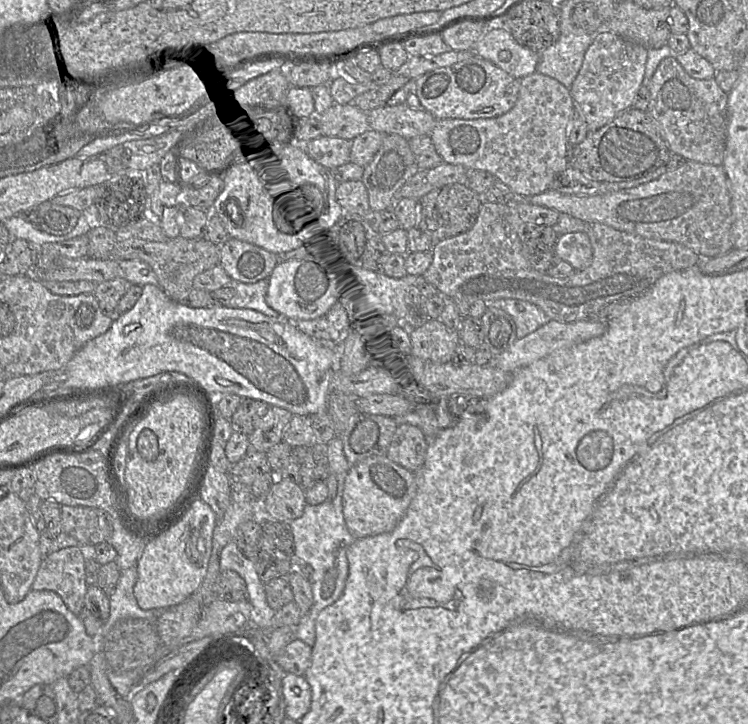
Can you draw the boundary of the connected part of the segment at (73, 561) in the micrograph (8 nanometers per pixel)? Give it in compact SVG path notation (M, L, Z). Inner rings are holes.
M80 546L62 548L42 559L32 583L33 590L57 593L77 616L84 607L87 587L85 559Z

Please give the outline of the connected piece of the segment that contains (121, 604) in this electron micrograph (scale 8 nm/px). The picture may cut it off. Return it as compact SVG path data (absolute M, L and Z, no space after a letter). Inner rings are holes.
M136 566L120 571L118 583L109 597L109 617L101 626L97 641L100 641L100 638L107 634L115 622L122 618L141 618L155 624L157 618L166 610L166 608L141 609L133 593L136 581Z

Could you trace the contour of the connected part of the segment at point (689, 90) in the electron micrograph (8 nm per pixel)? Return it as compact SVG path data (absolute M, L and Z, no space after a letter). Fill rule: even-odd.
M676 57L663 59L657 67L648 86L650 103L648 112L659 125L661 135L671 153L683 156L686 160L704 164L722 165L726 149L728 94L717 84L715 78L699 80L685 71Z

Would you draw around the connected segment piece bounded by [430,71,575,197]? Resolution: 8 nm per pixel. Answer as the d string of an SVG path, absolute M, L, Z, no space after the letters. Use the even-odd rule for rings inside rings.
M536 71L533 74L520 79L519 81L519 97L516 104L509 112L499 117L488 119L436 119L437 122L434 129L430 133L430 138L433 141L437 152L443 159L443 162L448 164L462 165L470 171L487 171L494 175L498 181L507 185L514 193L514 197L531 197L550 189L550 186L555 178L568 167L568 137L570 126L574 119L575 105L570 94L570 90L566 88L562 83L549 76L545 76Z

